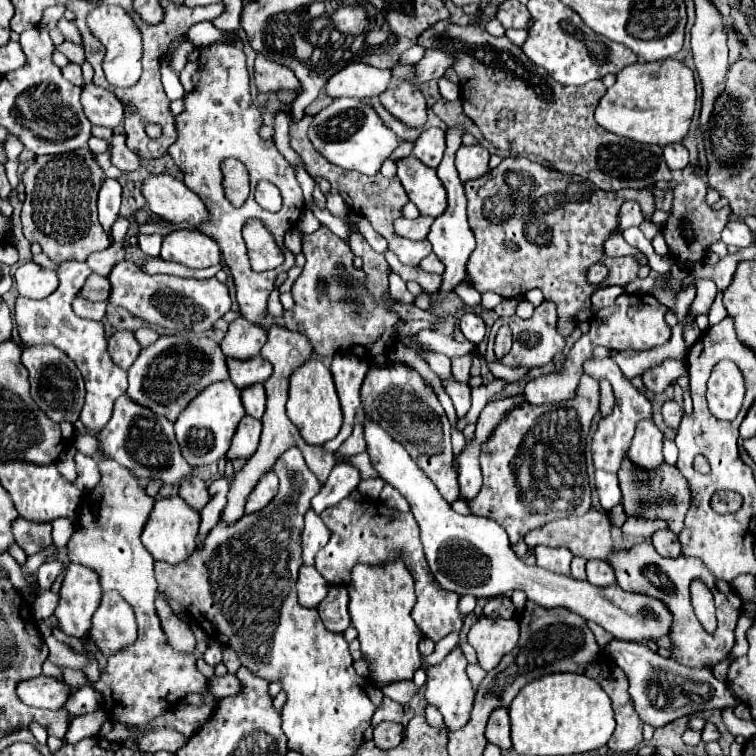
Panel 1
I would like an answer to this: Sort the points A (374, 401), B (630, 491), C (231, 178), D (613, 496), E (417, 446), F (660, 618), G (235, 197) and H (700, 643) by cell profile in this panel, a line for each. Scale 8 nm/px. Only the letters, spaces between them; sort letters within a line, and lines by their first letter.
A E
B
C G
D
F
H

